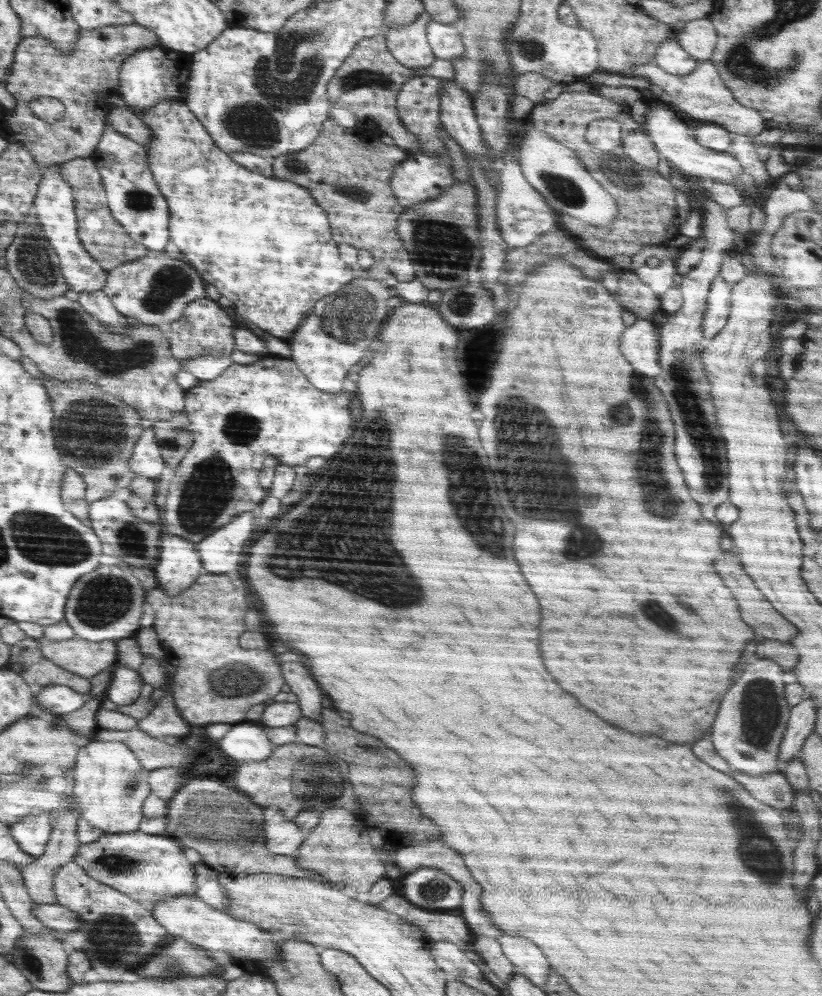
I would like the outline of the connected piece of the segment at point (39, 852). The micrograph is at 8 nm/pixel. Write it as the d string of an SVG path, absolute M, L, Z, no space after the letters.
M48 813L26 815L11 823L9 827L12 838L20 848L34 858L43 856L52 828Z

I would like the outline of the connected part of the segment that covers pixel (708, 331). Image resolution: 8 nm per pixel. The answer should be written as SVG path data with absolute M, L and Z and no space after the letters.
M716 275L716 280L712 281L712 286L709 288L709 294L705 306L704 318L702 321L702 330L706 338L716 336L724 324L726 318L730 316L732 291L728 282L722 280L722 276Z

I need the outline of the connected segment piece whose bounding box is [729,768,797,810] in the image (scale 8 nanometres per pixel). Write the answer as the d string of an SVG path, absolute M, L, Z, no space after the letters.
M734 768L729 772L754 798L760 798L760 802L781 809L790 806L792 808L796 792L784 772L766 773L759 777L741 773Z

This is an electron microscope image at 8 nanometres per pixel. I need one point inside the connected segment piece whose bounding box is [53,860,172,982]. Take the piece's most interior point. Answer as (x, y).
(119, 933)

